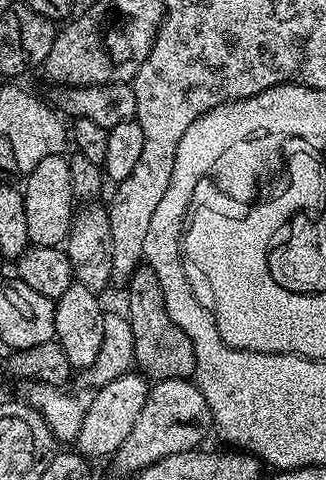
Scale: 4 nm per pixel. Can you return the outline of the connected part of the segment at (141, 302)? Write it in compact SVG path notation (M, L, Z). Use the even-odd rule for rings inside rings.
M142 263L129 276L127 288L129 288L127 316L131 323L131 335L135 335L135 355L133 360L136 368L146 378L152 379L154 382L179 379L180 377L192 378L197 372L197 355L193 351L193 340L185 334L183 327L179 327L175 323L175 319L171 319L171 315L167 311L167 303L163 299L163 287L159 287L159 275L155 275L155 271L149 264Z

